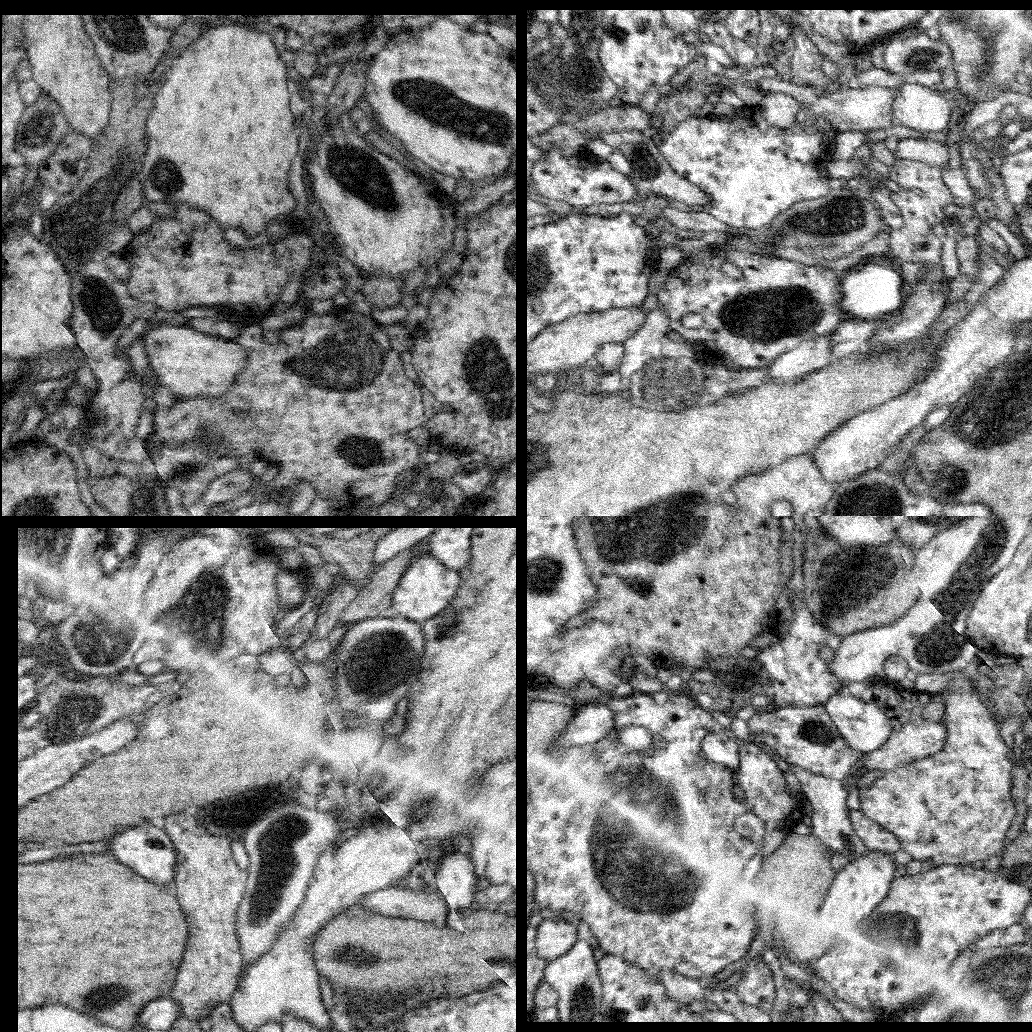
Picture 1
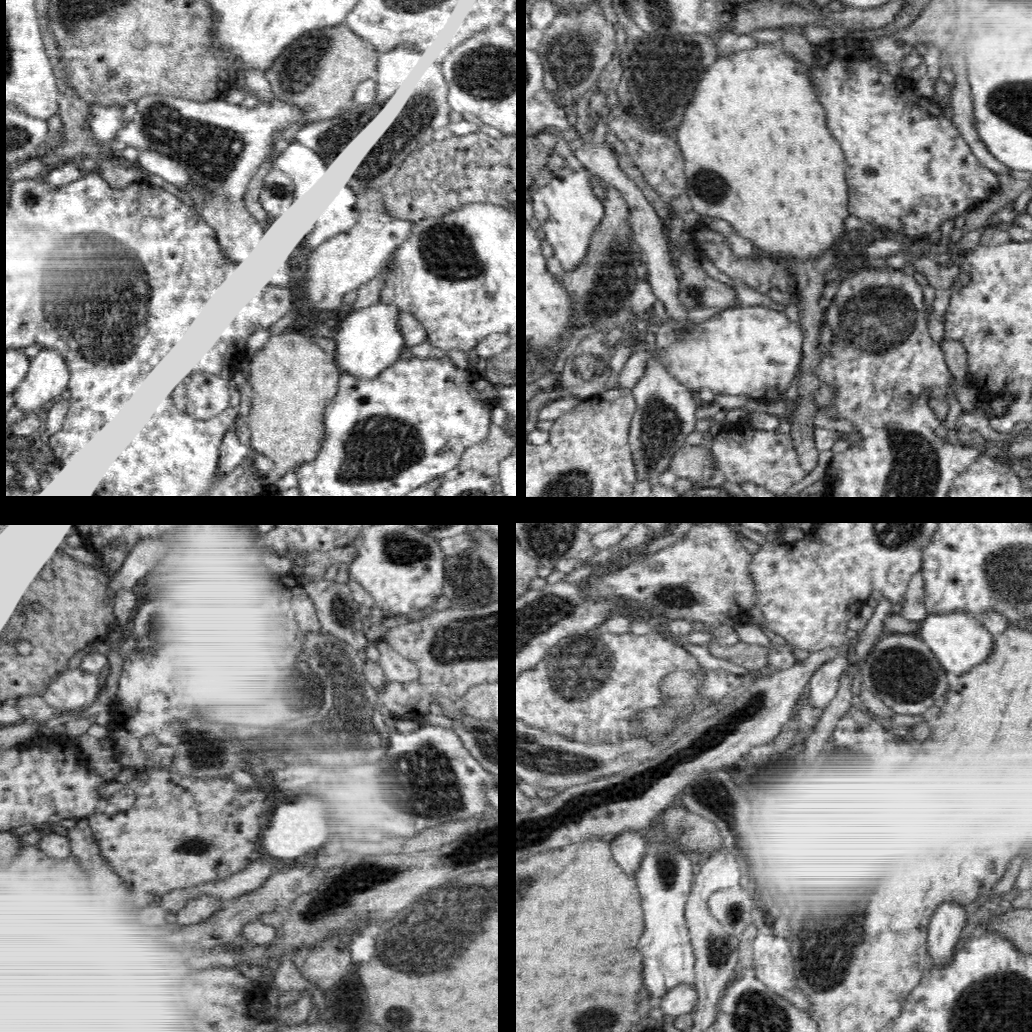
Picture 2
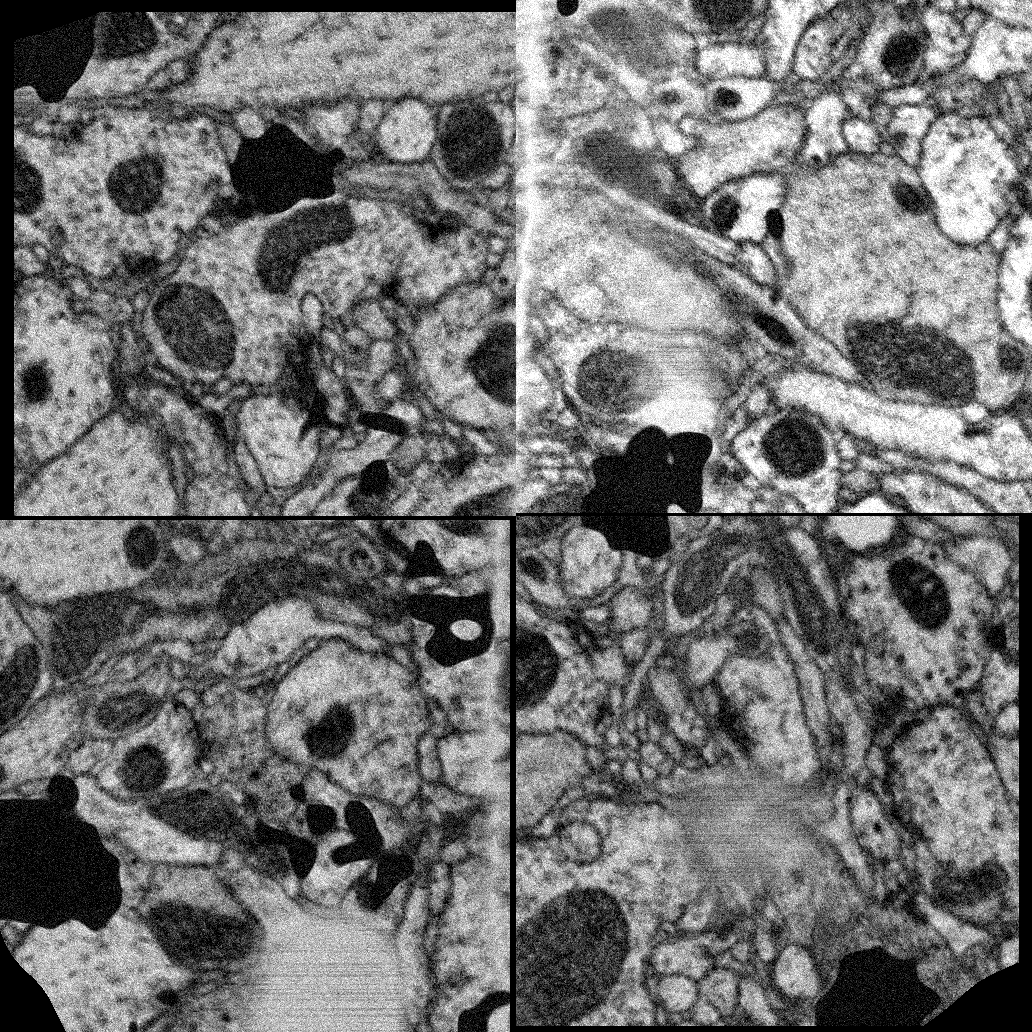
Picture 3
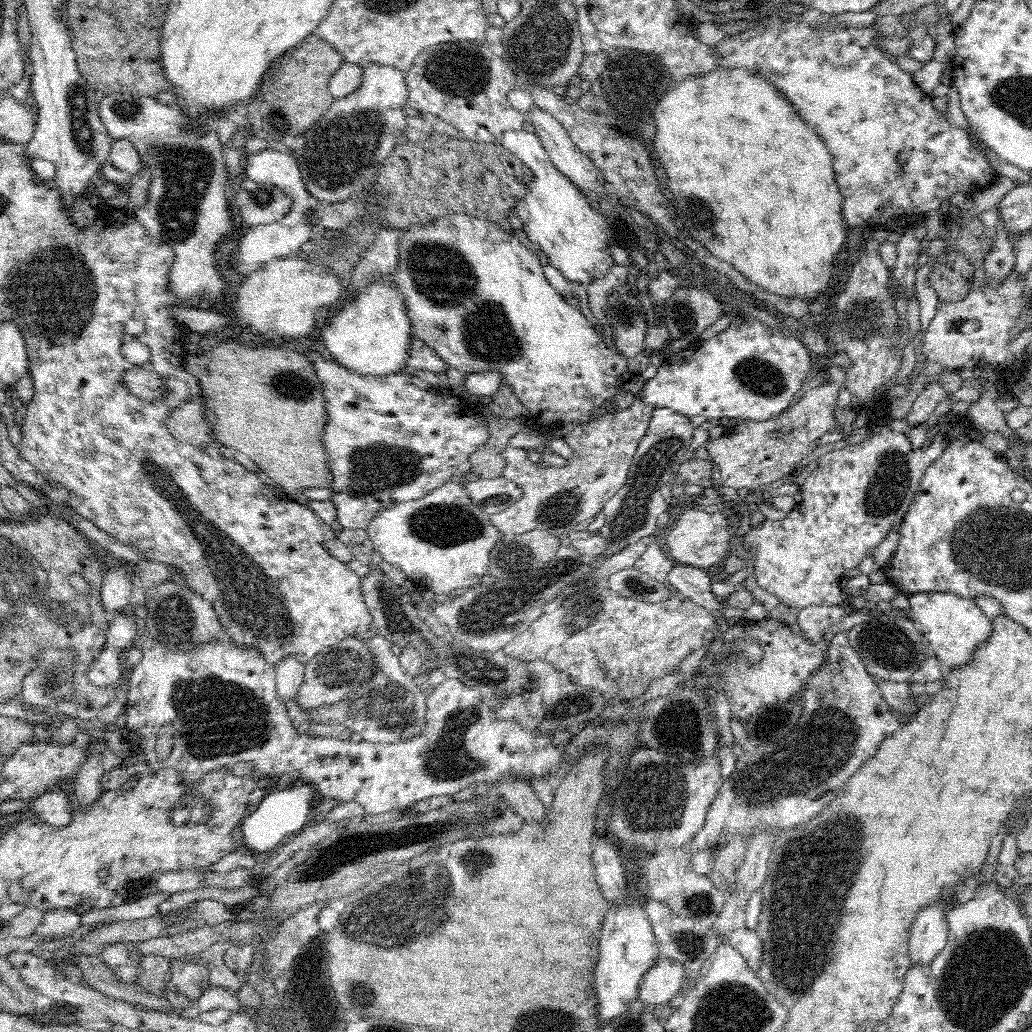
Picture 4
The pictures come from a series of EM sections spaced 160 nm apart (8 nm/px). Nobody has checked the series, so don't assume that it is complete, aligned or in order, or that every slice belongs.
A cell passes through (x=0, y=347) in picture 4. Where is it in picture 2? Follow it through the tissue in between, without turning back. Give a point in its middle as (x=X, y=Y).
(x=48, y=377)

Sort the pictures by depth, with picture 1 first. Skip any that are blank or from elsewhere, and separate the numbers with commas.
1, 3, 2, 4

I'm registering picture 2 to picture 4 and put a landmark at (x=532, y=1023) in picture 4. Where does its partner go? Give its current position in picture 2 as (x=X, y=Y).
(x=576, y=1028)

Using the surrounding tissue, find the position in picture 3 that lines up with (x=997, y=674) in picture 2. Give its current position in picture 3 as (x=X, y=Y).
(x=427, y=67)

